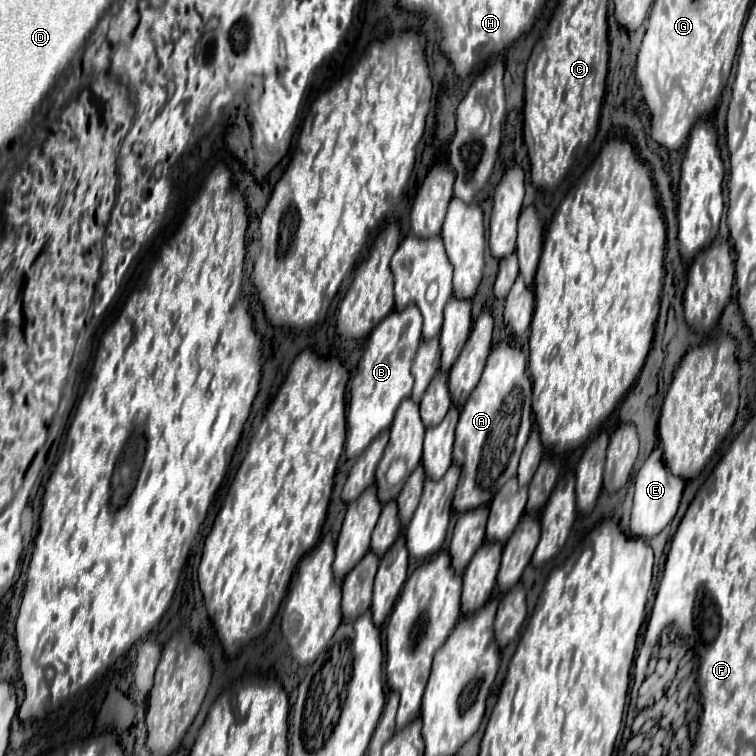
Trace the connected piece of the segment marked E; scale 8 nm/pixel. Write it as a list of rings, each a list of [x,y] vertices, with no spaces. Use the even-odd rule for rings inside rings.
[[[657,445],[651,451],[651,455],[647,457],[647,461],[633,475],[633,485],[635,485],[635,495],[633,495],[633,511],[631,511],[631,535],[649,539],[673,521],[673,517],[677,513],[677,507],[679,507],[679,501],[681,501],[685,481],[681,477],[673,475],[665,467],[661,447]]]

